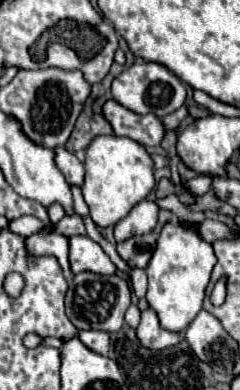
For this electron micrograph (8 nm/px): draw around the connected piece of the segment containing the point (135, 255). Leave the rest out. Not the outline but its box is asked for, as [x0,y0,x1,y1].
[116,232,156,268]

